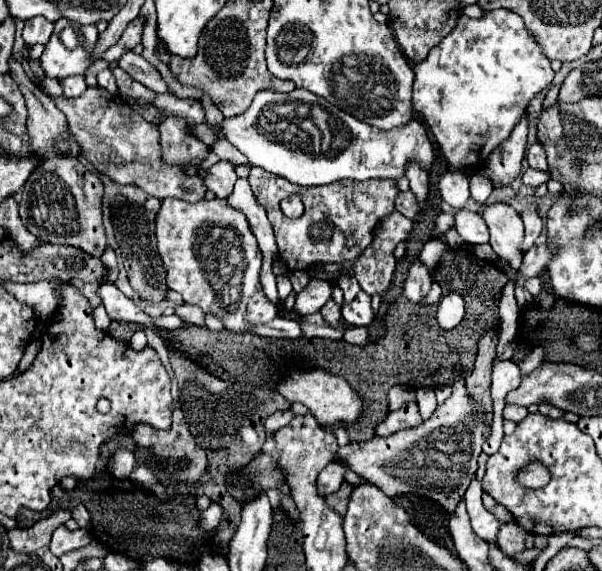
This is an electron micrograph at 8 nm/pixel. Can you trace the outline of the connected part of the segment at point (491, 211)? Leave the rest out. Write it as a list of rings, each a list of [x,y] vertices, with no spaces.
[[[495,203],[485,207],[483,219],[491,233],[491,247],[499,259],[507,261],[515,271],[523,263],[525,251],[521,249],[523,243],[523,221],[521,215],[505,203]]]

